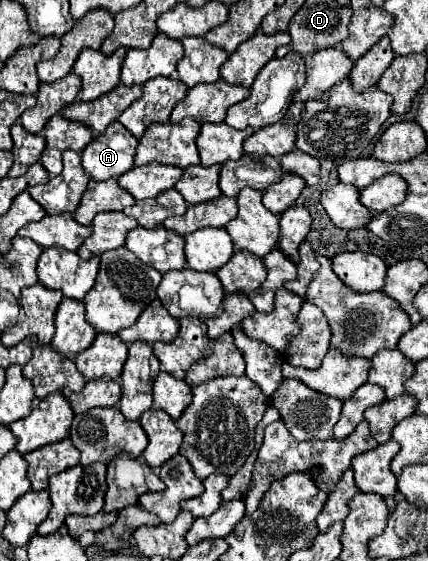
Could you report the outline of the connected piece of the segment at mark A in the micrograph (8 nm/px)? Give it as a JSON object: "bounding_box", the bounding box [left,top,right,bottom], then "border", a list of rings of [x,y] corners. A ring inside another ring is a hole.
{"bounding_box":[81,121,137,181],"border":[[[119,121],[111,123],[105,135],[99,135],[81,153],[81,165],[93,181],[119,179],[133,167],[137,139],[121,127]]]}

